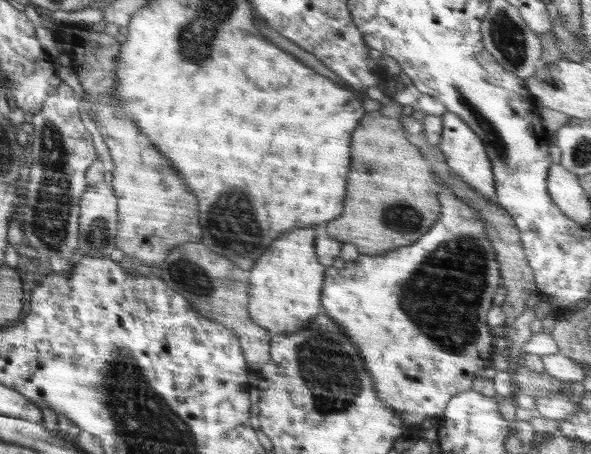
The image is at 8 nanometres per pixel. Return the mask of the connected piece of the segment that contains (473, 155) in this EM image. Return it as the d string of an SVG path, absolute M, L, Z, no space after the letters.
M447 110L441 118L443 129L439 148L444 156L444 164L464 183L468 183L470 190L478 191L484 197L495 200L497 197L493 167L482 139L456 113Z

